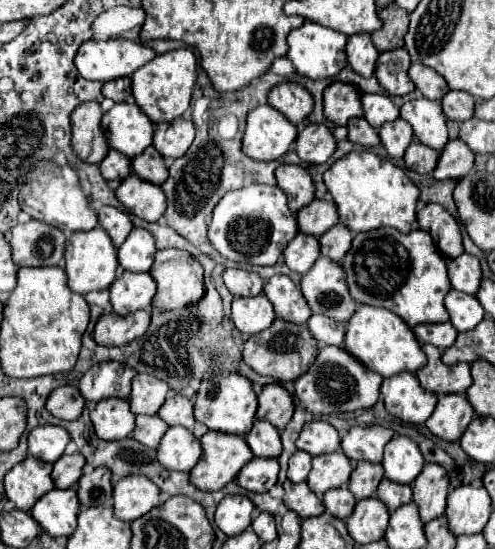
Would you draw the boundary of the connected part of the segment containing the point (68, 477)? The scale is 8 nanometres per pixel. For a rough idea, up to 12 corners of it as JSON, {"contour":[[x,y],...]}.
{"contour":[[79,451],[53,465],[55,487],[73,487],[83,475],[85,457]]}

